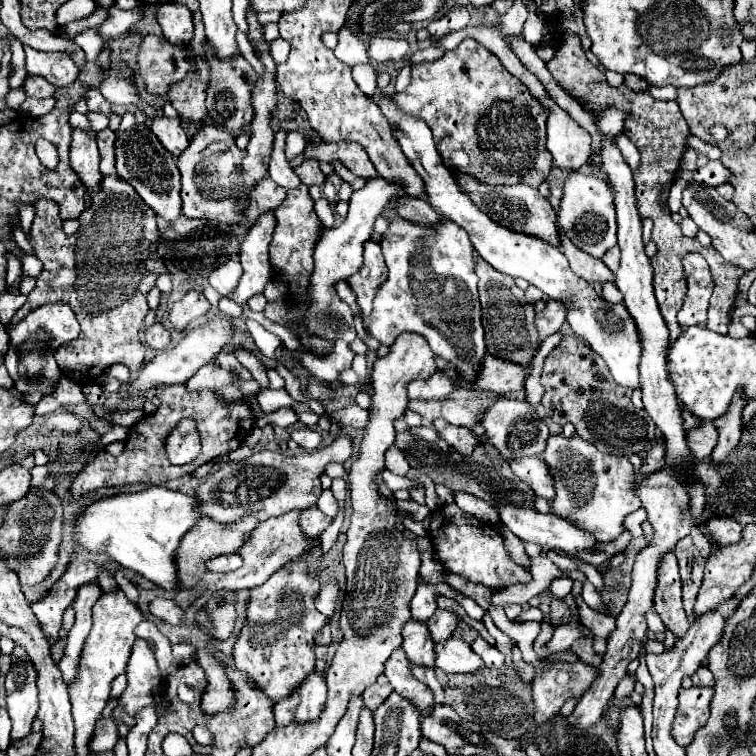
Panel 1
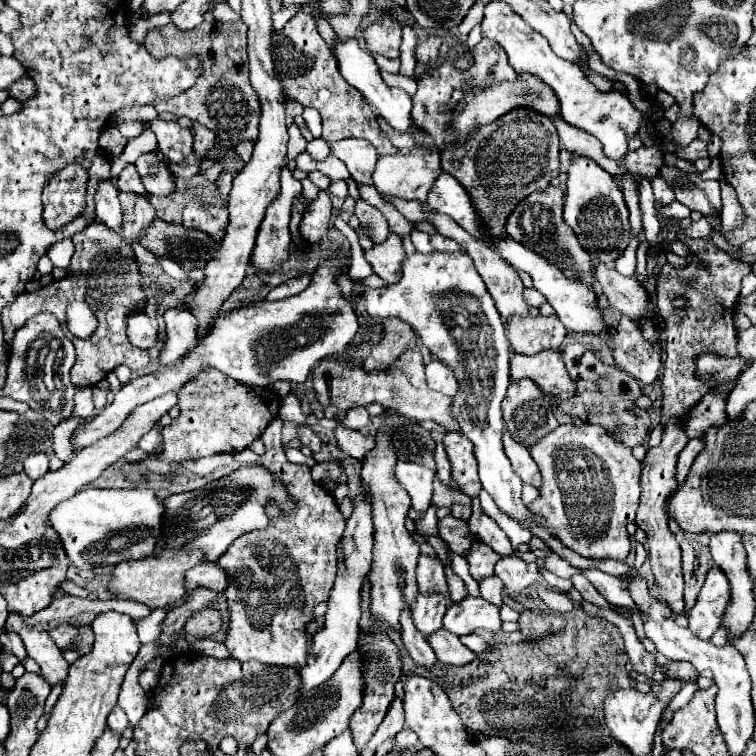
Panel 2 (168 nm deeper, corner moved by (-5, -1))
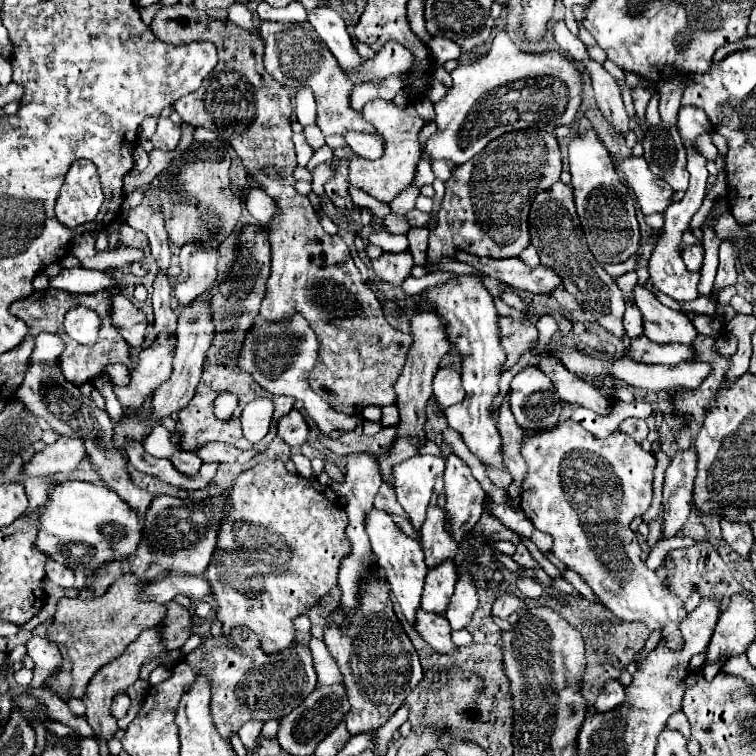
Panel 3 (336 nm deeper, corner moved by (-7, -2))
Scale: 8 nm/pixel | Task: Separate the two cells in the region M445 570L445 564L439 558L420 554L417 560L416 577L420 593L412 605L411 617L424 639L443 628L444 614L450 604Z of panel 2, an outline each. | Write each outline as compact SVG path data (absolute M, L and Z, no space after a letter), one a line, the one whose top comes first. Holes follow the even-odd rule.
M420 554L417 560L416 577L422 595L443 595L450 600L450 590L446 580L445 564L439 558Z
M418 594L411 608L411 617L424 639L429 639L443 628L443 618L449 604L443 595Z

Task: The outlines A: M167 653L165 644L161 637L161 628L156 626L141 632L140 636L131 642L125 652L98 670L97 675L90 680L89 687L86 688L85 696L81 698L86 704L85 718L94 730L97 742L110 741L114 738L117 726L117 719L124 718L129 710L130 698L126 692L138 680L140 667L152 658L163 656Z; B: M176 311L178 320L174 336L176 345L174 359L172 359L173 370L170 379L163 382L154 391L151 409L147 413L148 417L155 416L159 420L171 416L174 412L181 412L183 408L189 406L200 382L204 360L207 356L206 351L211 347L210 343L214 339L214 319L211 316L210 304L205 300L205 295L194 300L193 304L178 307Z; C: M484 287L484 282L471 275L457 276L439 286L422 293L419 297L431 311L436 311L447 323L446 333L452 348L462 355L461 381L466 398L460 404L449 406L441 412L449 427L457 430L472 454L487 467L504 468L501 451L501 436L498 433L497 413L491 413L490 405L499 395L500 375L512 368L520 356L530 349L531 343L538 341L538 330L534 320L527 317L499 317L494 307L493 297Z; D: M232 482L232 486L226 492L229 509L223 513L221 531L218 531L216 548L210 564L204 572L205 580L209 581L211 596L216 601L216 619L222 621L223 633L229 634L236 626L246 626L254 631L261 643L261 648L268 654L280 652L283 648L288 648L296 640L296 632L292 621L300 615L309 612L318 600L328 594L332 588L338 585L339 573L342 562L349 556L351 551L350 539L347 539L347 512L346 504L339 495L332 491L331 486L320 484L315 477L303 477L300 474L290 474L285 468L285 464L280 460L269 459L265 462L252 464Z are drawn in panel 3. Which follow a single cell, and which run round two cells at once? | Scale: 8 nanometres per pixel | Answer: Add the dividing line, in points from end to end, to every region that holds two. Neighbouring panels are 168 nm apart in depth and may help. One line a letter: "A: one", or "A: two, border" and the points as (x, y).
A: two, border (125, 691), (119, 692), (110, 704), (109, 711), (116, 719)
B: one
C: two, border (499, 317), (497, 332), (505, 355), (501, 366), (503, 370)
D: one

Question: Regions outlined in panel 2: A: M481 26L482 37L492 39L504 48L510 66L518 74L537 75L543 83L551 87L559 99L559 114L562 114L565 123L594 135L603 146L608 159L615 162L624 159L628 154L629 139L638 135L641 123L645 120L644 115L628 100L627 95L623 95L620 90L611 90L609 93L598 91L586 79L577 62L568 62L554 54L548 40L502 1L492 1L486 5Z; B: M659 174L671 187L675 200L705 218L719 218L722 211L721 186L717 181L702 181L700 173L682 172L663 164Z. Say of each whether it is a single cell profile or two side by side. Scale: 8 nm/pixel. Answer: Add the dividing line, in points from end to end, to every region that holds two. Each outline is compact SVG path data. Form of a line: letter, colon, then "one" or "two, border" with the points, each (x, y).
A: one
B: one

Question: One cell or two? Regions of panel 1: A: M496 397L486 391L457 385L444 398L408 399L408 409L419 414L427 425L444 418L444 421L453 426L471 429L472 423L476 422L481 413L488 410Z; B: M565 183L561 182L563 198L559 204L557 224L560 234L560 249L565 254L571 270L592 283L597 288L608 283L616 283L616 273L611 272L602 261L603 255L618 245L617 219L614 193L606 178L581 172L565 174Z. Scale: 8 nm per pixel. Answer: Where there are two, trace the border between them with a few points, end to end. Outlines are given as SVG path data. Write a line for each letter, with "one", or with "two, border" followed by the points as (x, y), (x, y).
A: one
B: two, border (559, 229), (580, 249), (601, 259)

